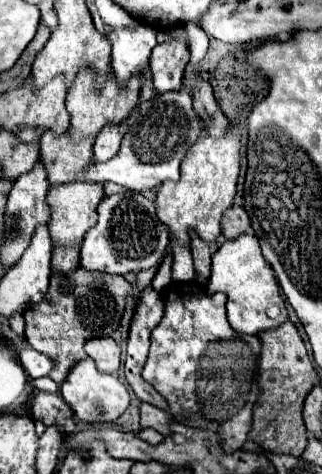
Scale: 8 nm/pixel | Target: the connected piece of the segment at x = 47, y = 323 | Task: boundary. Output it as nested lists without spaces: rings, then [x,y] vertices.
[[[78,267],[74,273],[50,277],[50,287],[46,297],[24,311],[26,319],[26,341],[46,357],[54,361],[48,377],[58,385],[64,383],[68,371],[86,357],[84,343],[94,337],[112,335],[120,325],[126,297],[130,293],[130,283],[124,277],[90,273]]]

